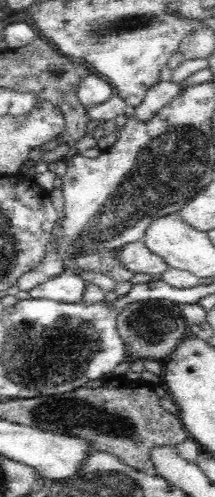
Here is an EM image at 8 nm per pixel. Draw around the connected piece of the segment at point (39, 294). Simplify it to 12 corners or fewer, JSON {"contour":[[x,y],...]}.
{"contour":[[64,270],[31,298],[83,304],[90,281]]}

